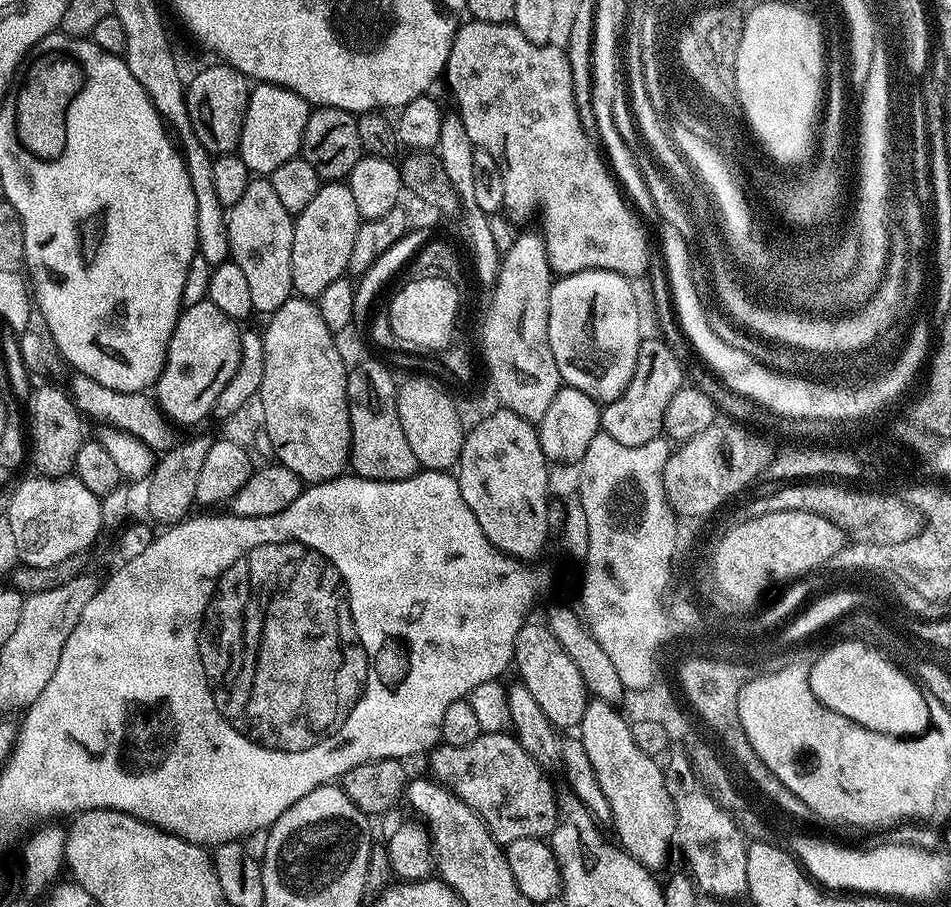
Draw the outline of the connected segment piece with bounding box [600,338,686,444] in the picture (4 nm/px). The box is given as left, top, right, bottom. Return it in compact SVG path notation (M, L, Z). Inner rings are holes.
M641 339L638 346L638 362L634 366L634 374L630 378L626 390L618 398L607 401L601 407L600 426L603 435L614 438L614 442L622 442L623 444L645 444L654 437L661 435L664 431L666 406L670 406L670 398L674 398L674 394L678 394L678 390L685 387L684 367L685 365L674 356L672 349L663 339Z

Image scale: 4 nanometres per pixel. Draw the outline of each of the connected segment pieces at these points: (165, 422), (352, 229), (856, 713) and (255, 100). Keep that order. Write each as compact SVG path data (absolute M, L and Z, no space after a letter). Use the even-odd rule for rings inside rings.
M73 371L71 375L72 381L66 384L66 388L81 416L89 421L97 420L97 425L117 428L119 431L138 438L147 448L151 448L153 453L163 454L172 447L174 438L172 438L171 430L173 431L173 429L170 427L170 422L160 411L160 405L147 391L114 390L112 392L106 386L94 382L94 378L90 378L86 374Z
M344 182L321 183L318 194L306 205L306 210L294 216L294 246L292 247L292 290L300 298L319 298L322 290L348 272L354 234L358 234L362 218L354 202L354 194Z
M858 644L836 648L834 652L824 654L811 663L808 674L811 692L828 709L850 718L864 729L905 738L925 734L932 723L930 710L923 694L914 682L910 686L910 694L908 692L904 694L904 683L909 684L911 677L903 676L900 680L902 694L898 694L898 700L894 700L896 704L886 702L886 690L890 690L890 686L886 688L886 680L882 678L886 678L886 674L892 672L893 664L887 657L878 658L874 652Z
M257 83L249 91L246 118L242 118L242 134L238 155L246 162L249 173L260 178L271 177L282 162L290 162L301 155L300 143L306 130L310 105L296 92L279 84Z

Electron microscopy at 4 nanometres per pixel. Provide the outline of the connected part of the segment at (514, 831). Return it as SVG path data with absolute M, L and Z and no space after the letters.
M507 731L483 733L470 746L441 743L428 758L431 775L478 813L501 846L518 838L548 838L556 829L556 788L551 775Z

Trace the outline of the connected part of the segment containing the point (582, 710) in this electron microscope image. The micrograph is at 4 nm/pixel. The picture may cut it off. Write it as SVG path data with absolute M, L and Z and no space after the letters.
M526 622L518 630L518 638L514 642L514 668L520 671L519 683L534 694L538 706L542 706L542 714L550 718L557 730L564 728L579 729L582 714L586 714L586 706L590 699L588 687L582 682L582 674L578 674L578 666L574 666L570 654L558 646L558 638L550 634L547 623L532 624Z

